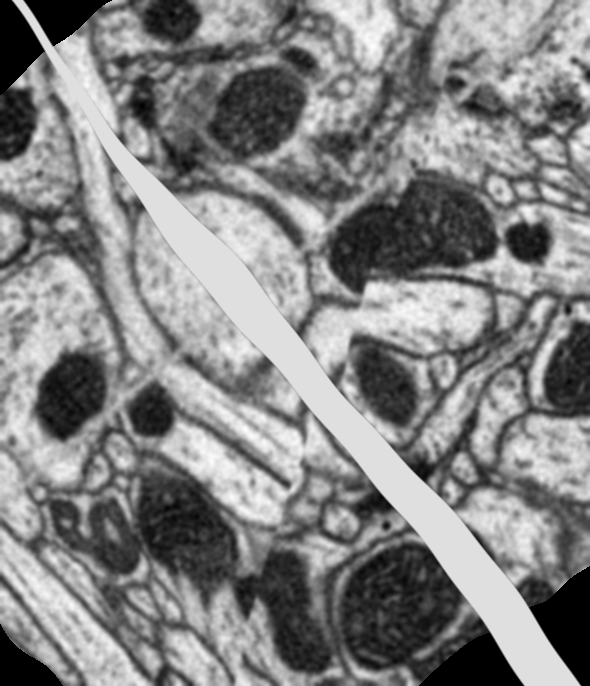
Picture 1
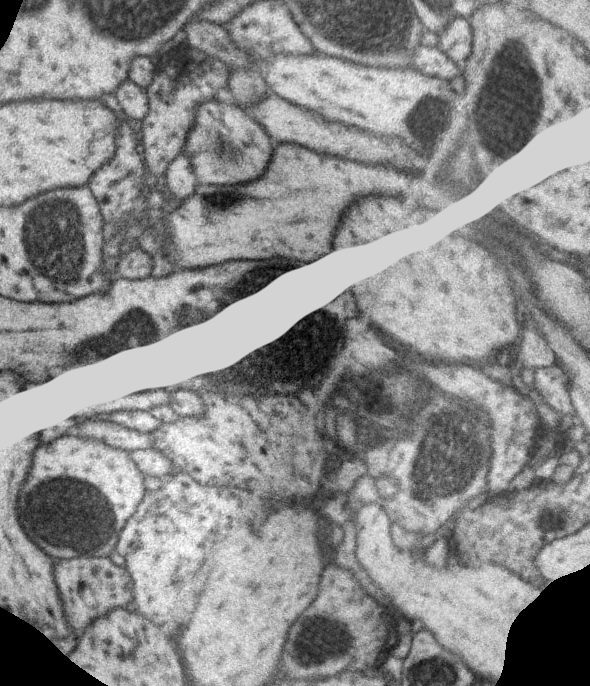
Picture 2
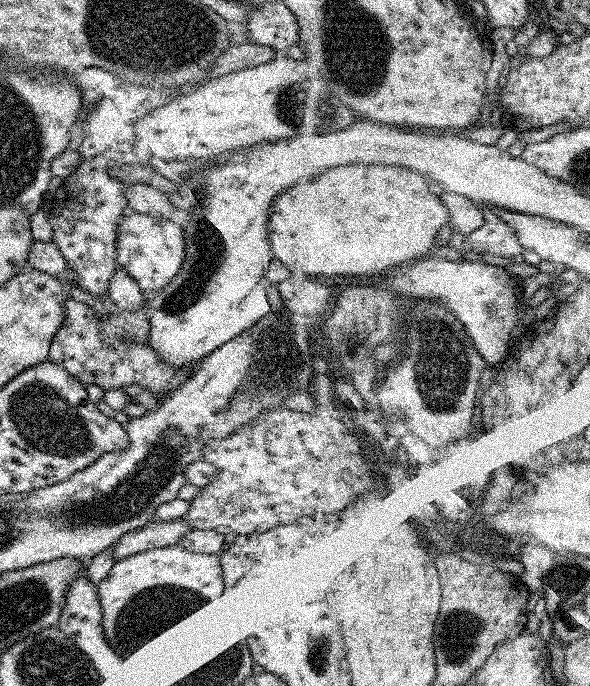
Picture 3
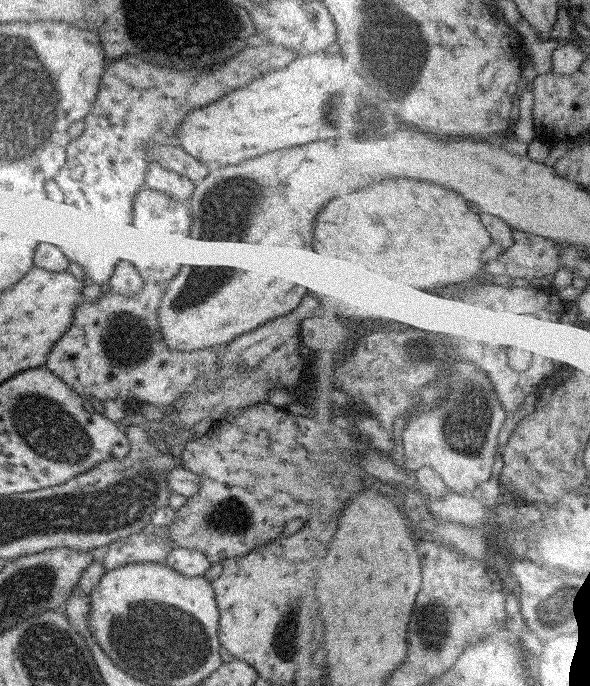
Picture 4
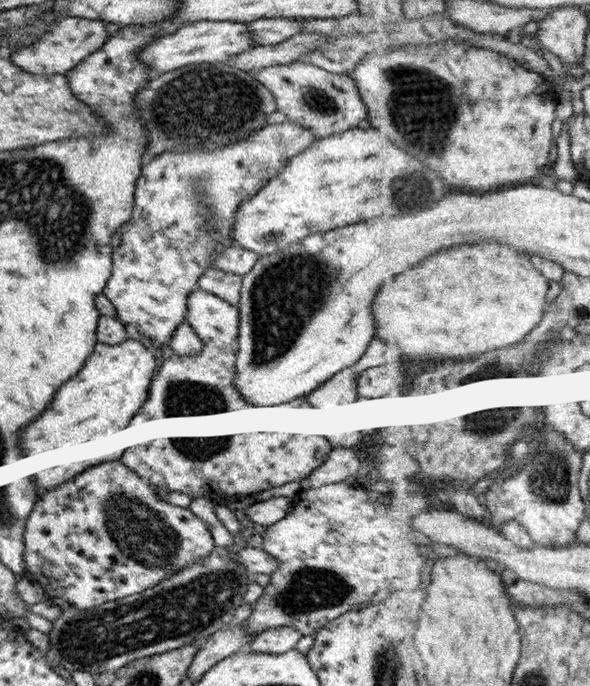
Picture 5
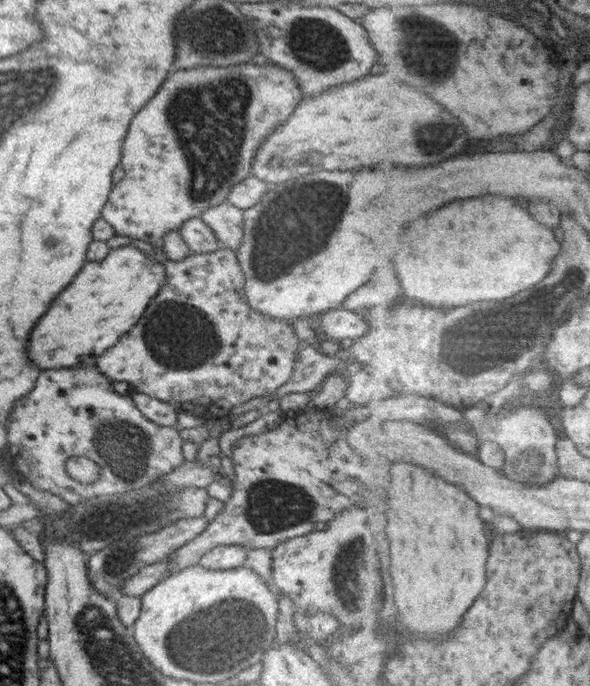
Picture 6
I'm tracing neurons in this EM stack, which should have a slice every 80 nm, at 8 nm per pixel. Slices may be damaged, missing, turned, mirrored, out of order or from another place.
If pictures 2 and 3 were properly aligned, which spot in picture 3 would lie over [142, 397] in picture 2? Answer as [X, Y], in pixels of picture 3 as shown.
[171, 487]

